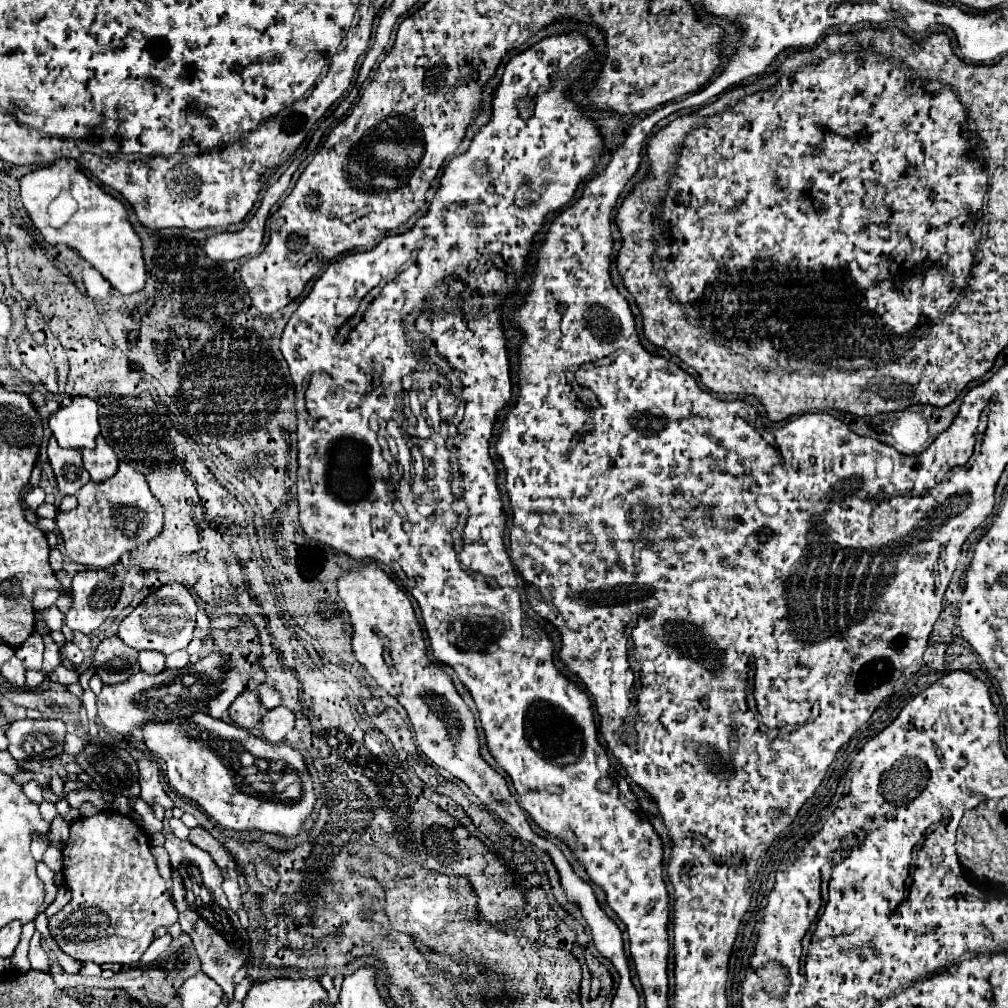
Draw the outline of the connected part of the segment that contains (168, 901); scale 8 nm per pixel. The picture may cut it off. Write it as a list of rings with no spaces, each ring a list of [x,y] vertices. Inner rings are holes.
[[[98,812],[90,818],[78,818],[70,824],[70,838],[62,850],[64,854],[64,882],[72,894],[70,902],[48,918],[48,930],[62,952],[78,962],[96,964],[126,964],[134,966],[146,952],[158,928],[170,928],[178,922],[176,906],[168,894],[166,882],[160,878],[156,860],[150,854],[148,834],[130,816],[120,812]]]

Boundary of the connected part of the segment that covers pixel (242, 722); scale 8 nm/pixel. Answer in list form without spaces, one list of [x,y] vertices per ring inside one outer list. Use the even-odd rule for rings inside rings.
[[[244,690],[228,708],[228,714],[232,718],[232,722],[236,722],[236,726],[246,728],[246,730],[254,730],[260,720],[262,720],[262,704],[260,698],[250,692]]]

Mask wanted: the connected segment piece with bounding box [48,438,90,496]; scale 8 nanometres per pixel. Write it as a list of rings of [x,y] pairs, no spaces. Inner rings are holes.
[[[54,438],[48,442],[48,458],[52,470],[58,480],[58,490],[62,496],[76,494],[84,484],[88,484],[90,476],[82,466],[82,456],[74,448],[60,448]]]

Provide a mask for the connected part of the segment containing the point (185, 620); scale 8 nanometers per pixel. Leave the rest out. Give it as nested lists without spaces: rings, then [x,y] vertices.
[[[168,582],[160,586],[156,592],[144,598],[122,622],[118,628],[118,636],[134,650],[158,650],[164,654],[172,654],[180,648],[186,648],[192,640],[192,632],[196,626],[198,604],[192,592],[180,582]]]

